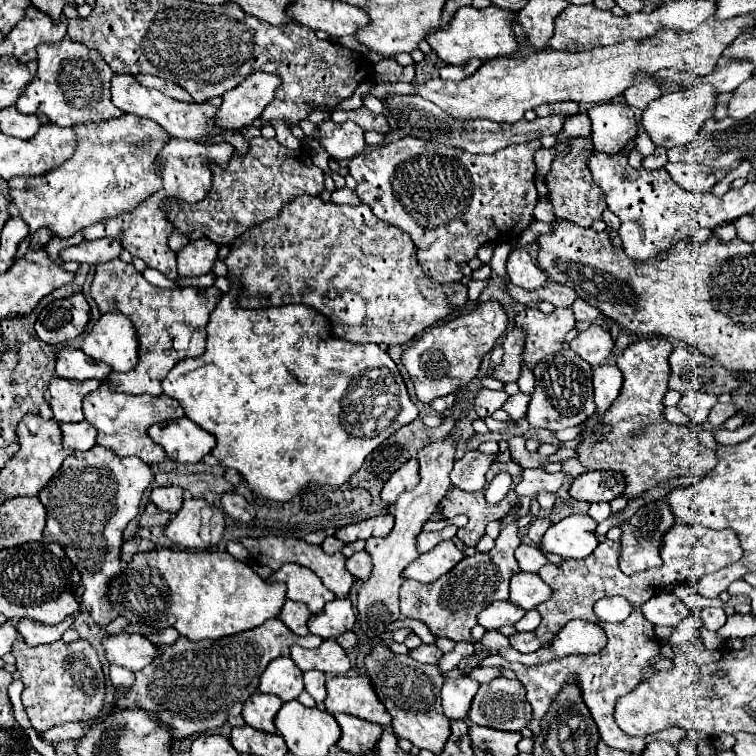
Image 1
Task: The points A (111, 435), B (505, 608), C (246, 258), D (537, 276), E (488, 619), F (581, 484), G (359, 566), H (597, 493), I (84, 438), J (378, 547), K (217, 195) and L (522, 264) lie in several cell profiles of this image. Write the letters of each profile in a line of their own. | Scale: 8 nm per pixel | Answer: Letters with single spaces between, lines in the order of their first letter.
A
B E
C
D L
F H
G
I
J
K

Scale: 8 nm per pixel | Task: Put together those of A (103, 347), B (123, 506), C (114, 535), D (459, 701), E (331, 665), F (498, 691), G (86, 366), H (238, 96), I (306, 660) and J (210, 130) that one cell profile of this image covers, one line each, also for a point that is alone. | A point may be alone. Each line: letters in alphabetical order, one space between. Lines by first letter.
A
B C
D
E I
F
G
H
J

